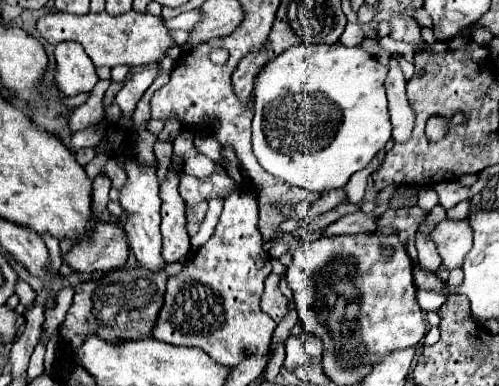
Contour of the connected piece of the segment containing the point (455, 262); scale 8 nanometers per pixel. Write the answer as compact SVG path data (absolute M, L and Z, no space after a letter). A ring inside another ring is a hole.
M446 217L440 223L436 223L428 237L436 243L436 249L448 271L462 267L464 257L472 247L472 229L468 227L468 219Z

